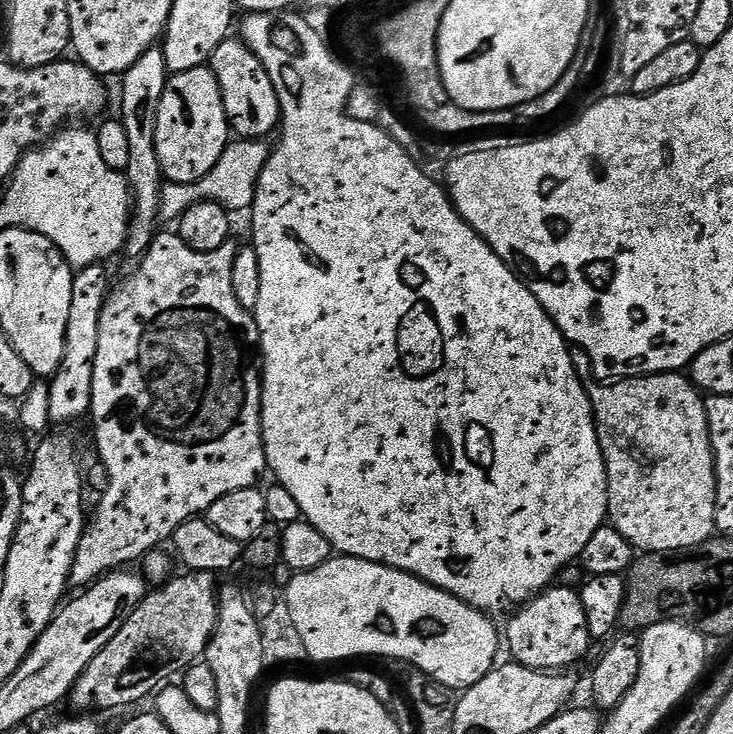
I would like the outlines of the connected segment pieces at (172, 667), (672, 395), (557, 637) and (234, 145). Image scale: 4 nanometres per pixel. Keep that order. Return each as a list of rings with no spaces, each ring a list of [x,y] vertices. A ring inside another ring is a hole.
[[[185,571],[184,576],[169,579],[147,593],[145,598],[130,614],[130,618],[110,638],[110,642],[90,662],[90,666],[80,675],[70,693],[70,704],[80,714],[91,713],[91,708],[128,708],[139,700],[153,695],[172,675],[183,673],[189,666],[197,663],[208,648],[216,625],[218,607],[217,577],[211,572]]]
[[[657,372],[651,376],[633,376],[615,382],[592,382],[587,385],[587,389],[592,403],[592,416],[596,419],[598,442],[604,455],[604,465],[608,475],[608,520],[611,527],[616,528],[618,534],[622,534],[622,538],[626,538],[632,544],[633,549],[644,554],[683,552],[690,548],[697,548],[698,545],[713,539],[716,532],[716,460],[712,457],[710,430],[704,409],[705,397],[700,389],[687,375],[680,372]]]
[[[549,586],[532,597],[527,604],[517,607],[508,620],[508,629],[502,636],[508,639],[511,659],[522,667],[534,668],[540,672],[568,670],[585,659],[593,638],[588,633],[586,614],[582,610],[580,593],[574,587],[556,588]]]
[[[264,138],[259,140],[233,139],[228,149],[222,154],[222,158],[218,158],[214,170],[210,170],[210,174],[206,174],[198,182],[193,184],[165,183],[160,192],[159,219],[164,222],[165,220],[179,221],[187,208],[205,202],[221,204],[232,214],[247,213],[256,197],[256,187],[270,155],[268,143],[269,141]]]

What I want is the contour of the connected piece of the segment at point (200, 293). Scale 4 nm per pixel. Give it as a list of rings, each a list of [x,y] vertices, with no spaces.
[[[175,231],[156,234],[152,240],[152,244],[146,250],[144,256],[139,258],[136,269],[121,282],[120,285],[113,287],[108,293],[108,300],[104,304],[104,309],[100,315],[100,325],[98,326],[98,354],[94,358],[94,382],[92,383],[92,411],[90,413],[90,421],[92,420],[92,432],[96,435],[96,452],[100,455],[100,460],[104,463],[104,472],[108,475],[108,485],[104,488],[104,497],[100,500],[100,505],[96,508],[96,513],[91,513],[90,519],[87,521],[82,538],[78,542],[78,550],[74,554],[74,566],[72,567],[71,587],[76,590],[83,590],[96,583],[97,580],[105,577],[110,572],[123,569],[125,566],[132,566],[135,562],[143,561],[149,552],[155,552],[161,546],[167,545],[172,539],[174,530],[178,530],[178,526],[182,526],[182,522],[194,520],[203,517],[207,513],[210,506],[214,506],[214,502],[218,502],[218,498],[226,498],[226,494],[234,494],[234,490],[242,490],[243,488],[255,488],[261,482],[260,479],[266,476],[268,472],[268,463],[266,462],[266,450],[264,449],[264,439],[262,438],[262,418],[260,417],[260,390],[262,387],[262,360],[258,355],[260,352],[260,331],[256,325],[256,317],[251,312],[247,312],[238,302],[238,298],[234,298],[234,258],[236,257],[238,248],[235,243],[229,242],[218,246],[218,250],[210,250],[209,252],[199,252],[188,245],[183,238]]]

